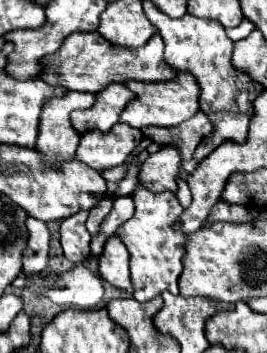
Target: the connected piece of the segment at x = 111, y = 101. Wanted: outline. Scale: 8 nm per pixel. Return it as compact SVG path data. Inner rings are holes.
M120 82L108 84L104 90L96 92L96 100L90 108L86 110L74 110L70 114L72 126L76 132L86 132L86 130L100 130L108 132L120 118L122 110L126 108L126 102L134 98L136 94Z

